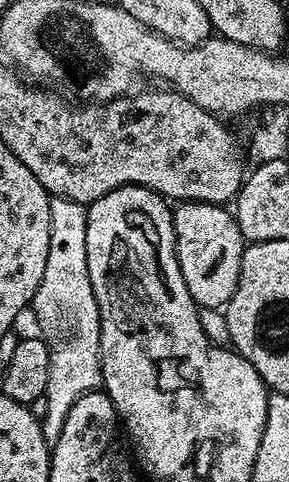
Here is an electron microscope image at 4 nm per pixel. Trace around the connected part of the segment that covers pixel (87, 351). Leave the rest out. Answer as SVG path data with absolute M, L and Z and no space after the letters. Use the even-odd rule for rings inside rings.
M52 197L49 208L49 260L45 260L45 276L33 296L29 310L35 313L39 321L38 333L49 340L51 363L49 364L49 384L43 395L47 402L46 415L42 420L43 435L48 444L53 444L65 428L65 416L82 394L88 394L103 386L103 373L99 359L99 341L101 340L101 320L97 300L93 296L93 284L89 284L89 264L85 256L85 228L87 227L87 206L68 198Z

